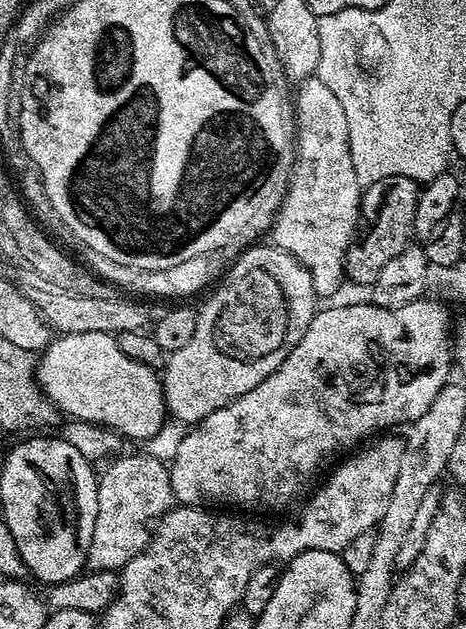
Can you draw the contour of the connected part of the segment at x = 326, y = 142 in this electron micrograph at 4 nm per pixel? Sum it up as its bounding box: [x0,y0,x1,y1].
[272,74,364,297]

